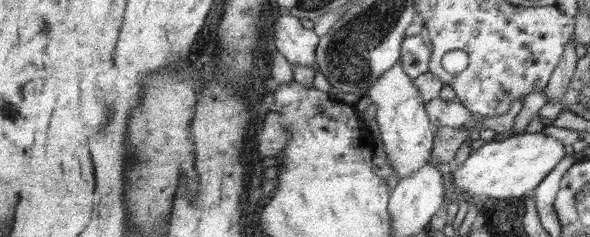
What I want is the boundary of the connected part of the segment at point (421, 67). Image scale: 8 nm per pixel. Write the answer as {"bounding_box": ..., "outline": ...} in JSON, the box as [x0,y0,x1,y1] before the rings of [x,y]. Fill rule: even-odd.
{"bounding_box":[402,35,433,79],"outline":[[[424,35],[407,36],[402,39],[402,69],[415,79],[429,72],[429,61],[433,46],[426,42]]]}

